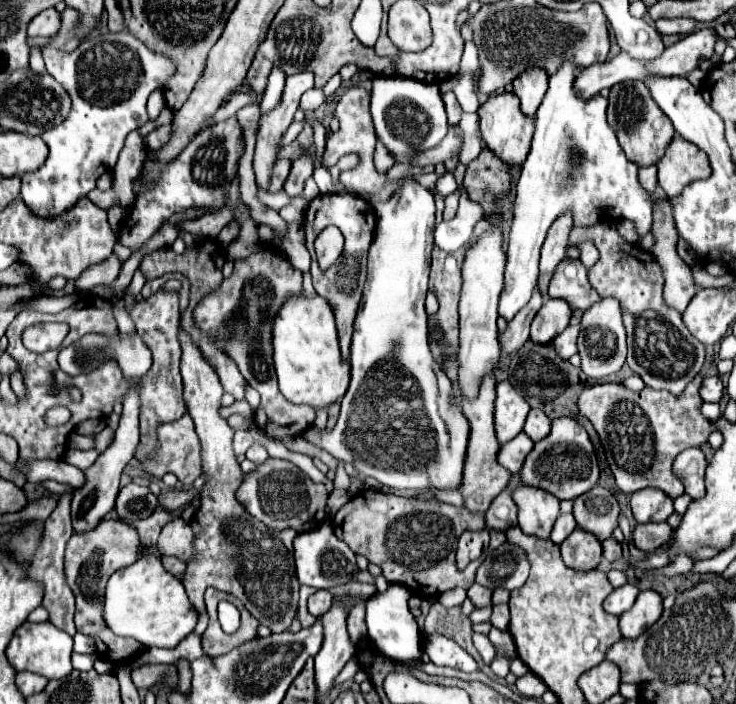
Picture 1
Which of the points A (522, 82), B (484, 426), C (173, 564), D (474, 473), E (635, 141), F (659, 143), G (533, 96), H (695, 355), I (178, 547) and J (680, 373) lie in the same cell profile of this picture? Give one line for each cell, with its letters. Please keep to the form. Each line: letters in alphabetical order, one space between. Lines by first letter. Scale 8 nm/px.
A G
B D
C
E F
H J
I

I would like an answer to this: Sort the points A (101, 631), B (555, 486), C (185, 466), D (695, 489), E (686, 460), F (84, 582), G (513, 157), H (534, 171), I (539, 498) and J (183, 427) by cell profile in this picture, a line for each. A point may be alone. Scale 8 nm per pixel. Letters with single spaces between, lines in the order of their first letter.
A F
B
C J
D E
G
H
I

